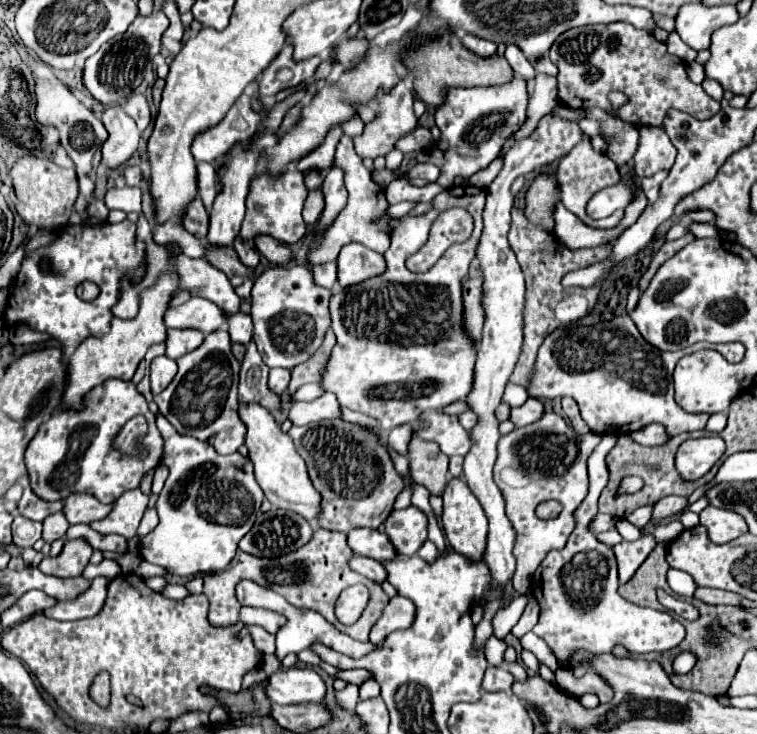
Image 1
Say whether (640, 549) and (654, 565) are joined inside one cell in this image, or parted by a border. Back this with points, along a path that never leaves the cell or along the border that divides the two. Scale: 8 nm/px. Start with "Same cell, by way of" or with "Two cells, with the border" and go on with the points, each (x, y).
Two cells, with the border (620, 585), (627, 585), (627, 582), (633, 579), (633, 576), (638, 572), (641, 564), (649, 557), (656, 544)

